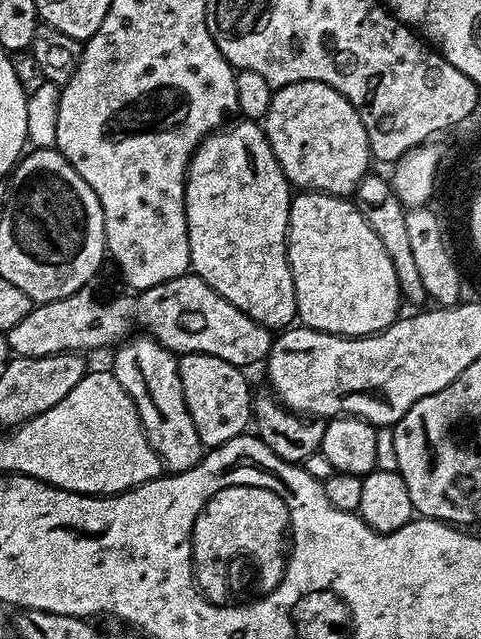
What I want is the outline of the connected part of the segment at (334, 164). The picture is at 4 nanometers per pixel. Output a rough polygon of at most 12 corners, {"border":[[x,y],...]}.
{"border":[[326,83],[275,90],[262,128],[289,186],[351,198],[374,161]]}

